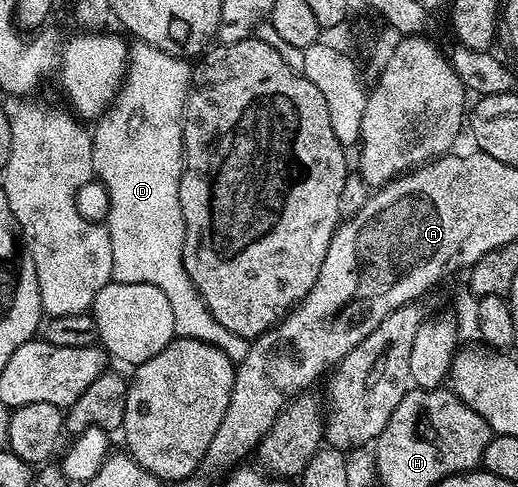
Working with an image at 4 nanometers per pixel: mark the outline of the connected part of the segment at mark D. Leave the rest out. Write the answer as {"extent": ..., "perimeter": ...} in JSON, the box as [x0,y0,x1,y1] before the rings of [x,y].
{"extent":[93,43,251,363],"perimeter":[[[135,43],[130,46],[127,72],[114,98],[115,106],[93,125],[94,176],[98,180],[100,177],[107,188],[105,224],[109,243],[113,243],[112,278],[121,283],[153,283],[153,287],[161,287],[173,311],[176,337],[201,339],[201,343],[223,349],[231,361],[238,363],[245,359],[251,341],[241,335],[233,335],[229,327],[221,327],[221,323],[213,319],[197,287],[193,287],[193,279],[189,279],[183,262],[185,219],[181,215],[179,184],[183,174],[183,108],[187,92],[191,89],[191,70],[192,66],[184,58],[169,55],[152,45]]]}

